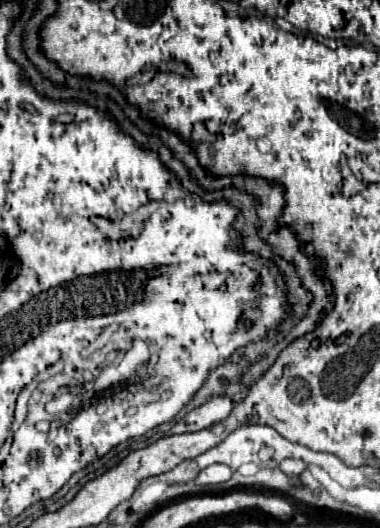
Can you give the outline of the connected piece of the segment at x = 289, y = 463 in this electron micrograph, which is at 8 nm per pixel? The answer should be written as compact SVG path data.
M287 459L281 463L281 469L289 475L289 477L297 477L307 469L307 463L301 459Z

